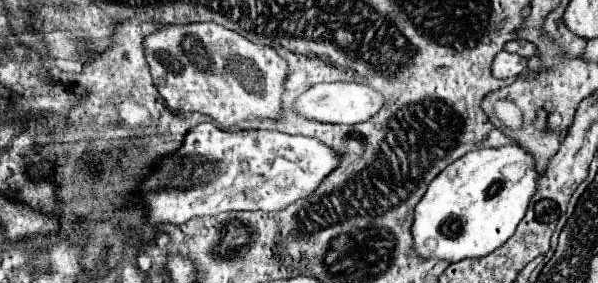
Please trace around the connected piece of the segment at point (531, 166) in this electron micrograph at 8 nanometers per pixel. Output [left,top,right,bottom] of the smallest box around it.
[412,145,538,263]

